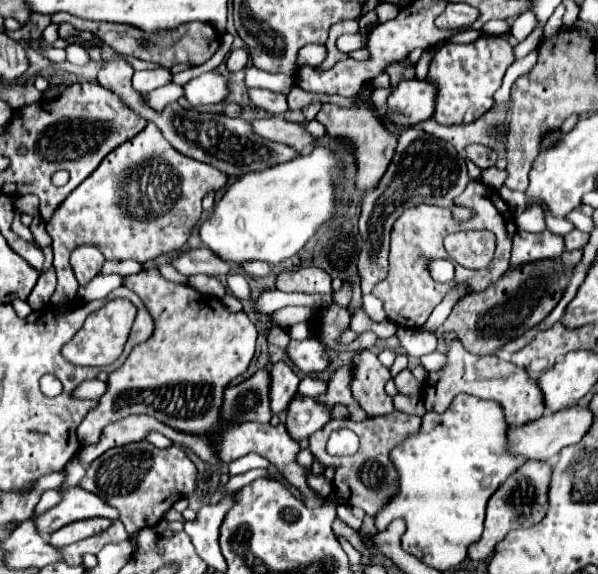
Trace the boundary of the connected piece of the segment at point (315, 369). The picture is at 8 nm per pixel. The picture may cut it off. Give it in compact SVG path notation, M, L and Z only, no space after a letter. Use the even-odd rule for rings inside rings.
M310 335L304 341L290 341L286 355L304 371L304 373L320 373L328 367L328 351L318 341L316 335Z

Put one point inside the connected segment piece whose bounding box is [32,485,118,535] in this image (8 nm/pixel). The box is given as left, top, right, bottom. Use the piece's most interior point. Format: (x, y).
(76, 504)

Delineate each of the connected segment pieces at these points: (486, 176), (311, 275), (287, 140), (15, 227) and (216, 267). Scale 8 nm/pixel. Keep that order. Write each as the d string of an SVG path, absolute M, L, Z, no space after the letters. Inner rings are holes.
M496 166L486 168L482 171L482 182L492 189L500 189L504 185L506 177L506 170L498 169Z
M306 267L306 269L298 269L295 272L282 272L276 280L276 289L307 294L333 292L330 275L318 267Z
M256 117L256 119L250 119L248 123L254 129L254 133L258 133L260 137L290 145L296 151L302 151L308 143L314 141L298 123L290 123L280 117L264 117L264 119Z
M15 209L14 221L12 223L11 229L21 238L25 239L27 242L32 243L37 246L37 243L34 241L33 235L30 231L30 228L23 225L21 222L21 215Z
M188 249L188 251L178 251L172 257L172 267L186 275L226 275L230 271L230 265L224 263L222 259L218 259L214 253L210 253L208 249Z

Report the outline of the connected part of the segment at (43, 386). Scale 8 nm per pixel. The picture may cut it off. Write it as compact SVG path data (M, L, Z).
M46 374L40 379L40 389L48 397L54 397L62 391L61 382L51 374Z

